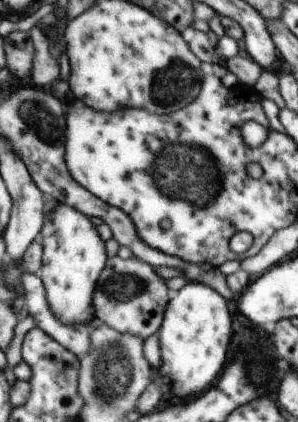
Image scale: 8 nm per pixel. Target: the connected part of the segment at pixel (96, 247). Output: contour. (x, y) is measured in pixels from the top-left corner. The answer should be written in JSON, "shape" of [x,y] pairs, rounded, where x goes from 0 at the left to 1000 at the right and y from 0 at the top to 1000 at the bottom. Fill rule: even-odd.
{"shape":[[[195,483],[161,509],[151,509],[138,543],[144,571],[144,633],[134,635],[128,652],[141,661],[144,680],[154,692],[154,709],[168,737],[188,749],[195,761],[215,770],[292,770],[322,751],[319,699],[332,680],[332,656],[349,635],[359,633],[366,609],[349,595],[349,571],[329,562],[322,538],[302,528],[289,507],[268,505],[245,488]]]}

